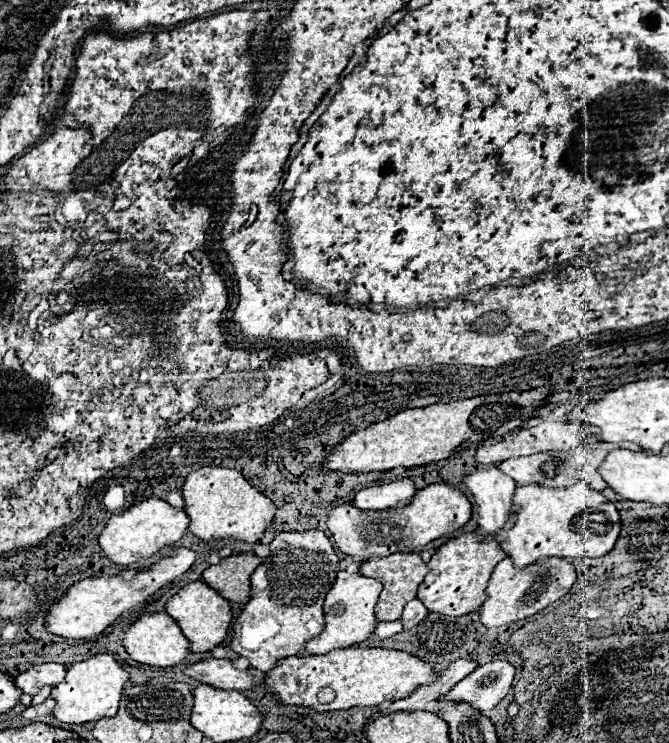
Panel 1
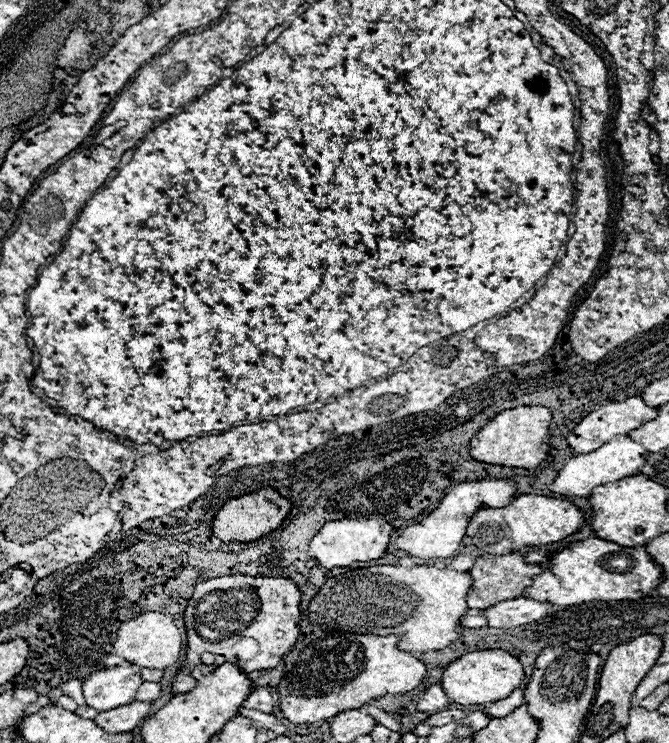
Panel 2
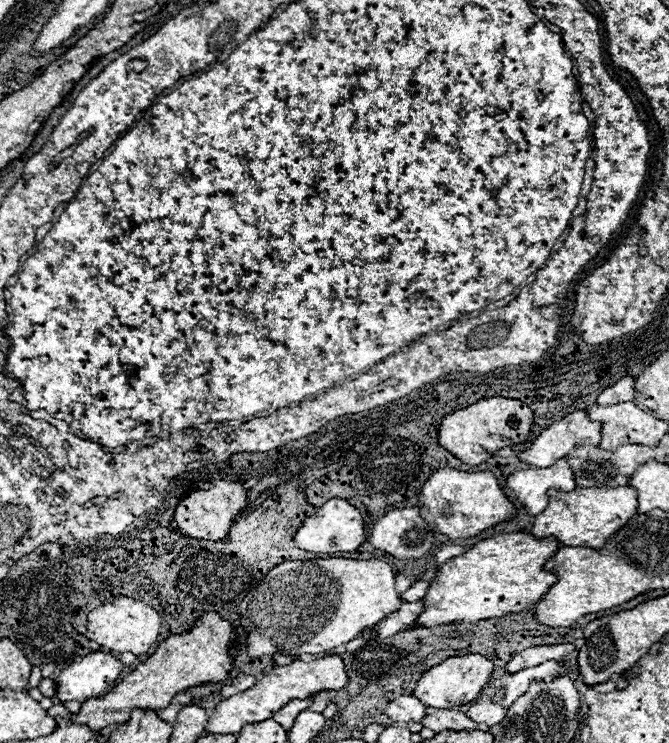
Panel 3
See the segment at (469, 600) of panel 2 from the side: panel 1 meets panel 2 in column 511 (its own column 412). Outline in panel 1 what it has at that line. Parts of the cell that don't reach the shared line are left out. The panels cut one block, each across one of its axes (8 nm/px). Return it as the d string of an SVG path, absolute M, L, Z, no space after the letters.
M398 552L398 554L392 554L392 556L384 556L384 558L366 558L362 562L360 574L376 578L384 584L384 590L382 590L380 600L376 604L376 618L378 618L378 622L392 622L392 620L400 620L404 606L412 598L416 598L416 590L418 590L420 582L424 580L424 574L428 574L428 566L420 558L420 554Z

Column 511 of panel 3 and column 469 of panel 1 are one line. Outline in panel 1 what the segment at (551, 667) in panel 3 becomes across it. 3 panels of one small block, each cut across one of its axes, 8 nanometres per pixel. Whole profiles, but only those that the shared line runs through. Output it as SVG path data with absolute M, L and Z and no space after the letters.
M496 660L484 664L470 672L464 680L460 680L446 696L436 700L434 712L438 714L446 702L464 702L484 714L492 710L510 692L514 674L516 668L508 662Z

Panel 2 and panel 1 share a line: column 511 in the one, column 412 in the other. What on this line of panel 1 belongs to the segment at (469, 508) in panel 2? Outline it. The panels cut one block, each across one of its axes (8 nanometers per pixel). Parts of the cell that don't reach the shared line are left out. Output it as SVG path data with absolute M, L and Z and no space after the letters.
M410 478L396 480L382 486L362 488L354 496L354 506L360 510L388 510L388 508L404 508L412 502L416 494L414 482Z

